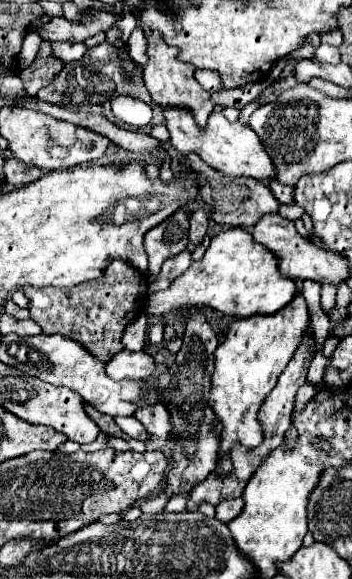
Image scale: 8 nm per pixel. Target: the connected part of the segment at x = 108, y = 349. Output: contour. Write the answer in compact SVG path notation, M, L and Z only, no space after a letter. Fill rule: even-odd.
M112 261L110 269L94 281L82 283L74 289L57 289L56 287L22 289L28 297L30 317L42 327L44 335L60 333L68 339L82 343L94 357L100 361L110 361L124 347L120 343L122 333L130 321L142 313L142 305L148 293L146 277L124 261Z

